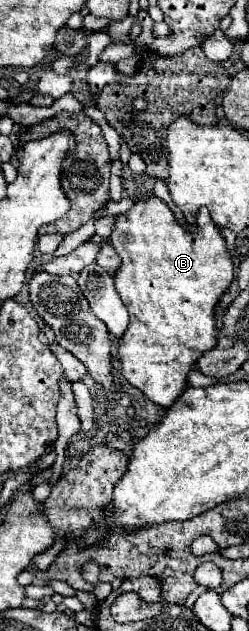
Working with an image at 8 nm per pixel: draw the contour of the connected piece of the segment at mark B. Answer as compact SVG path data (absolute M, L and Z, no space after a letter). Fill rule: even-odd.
M145 195L127 213L117 217L115 231L109 241L121 257L121 267L115 273L115 287L129 311L129 327L119 341L119 361L123 377L139 389L149 401L171 407L185 391L187 375L197 367L203 351L211 351L217 343L215 307L233 281L233 263L225 249L225 239L209 217L207 209L197 213L197 233L187 233L179 227L173 211L155 195Z

